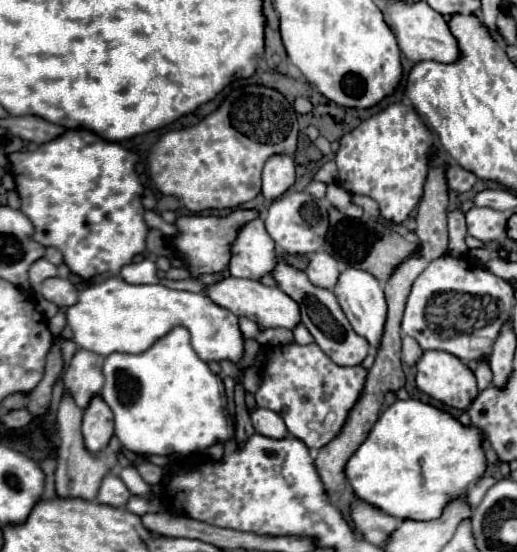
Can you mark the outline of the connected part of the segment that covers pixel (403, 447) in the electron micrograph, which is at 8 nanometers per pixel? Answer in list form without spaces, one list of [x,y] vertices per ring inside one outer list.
[[[396,400],[384,408],[372,426],[368,438],[348,458],[344,466],[346,484],[360,502],[366,502],[396,520],[436,520],[450,498],[462,496],[470,484],[478,482],[486,468],[482,452],[482,430],[476,426],[462,426],[448,412],[442,412],[420,400]]]

